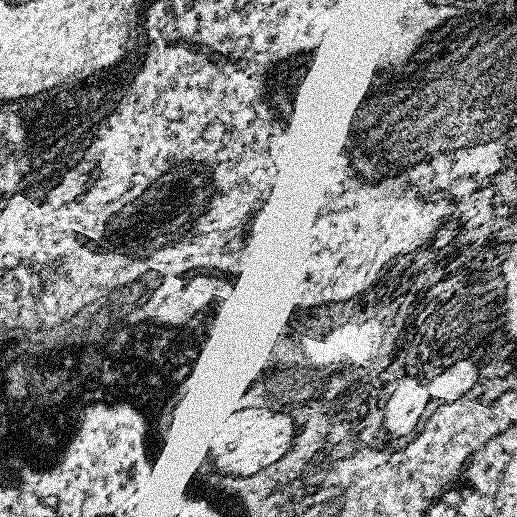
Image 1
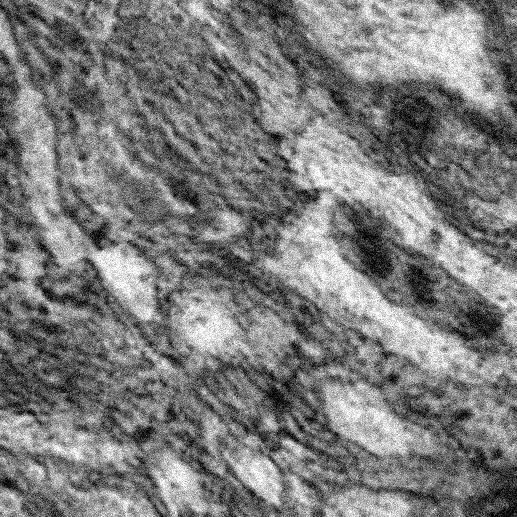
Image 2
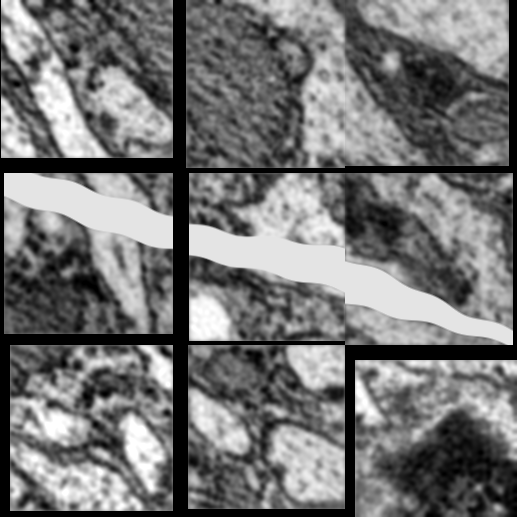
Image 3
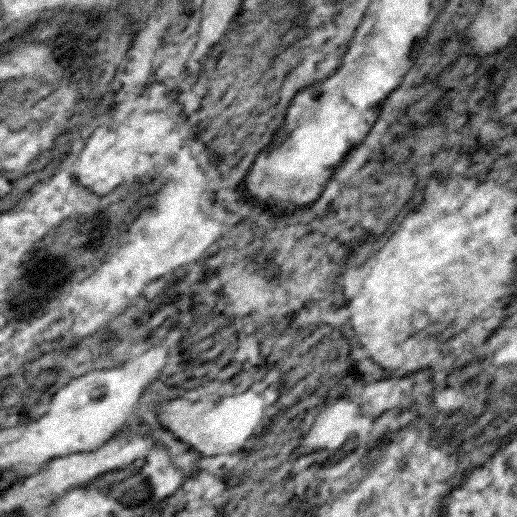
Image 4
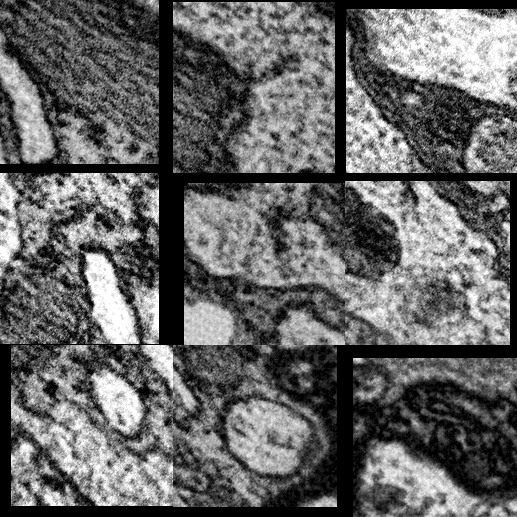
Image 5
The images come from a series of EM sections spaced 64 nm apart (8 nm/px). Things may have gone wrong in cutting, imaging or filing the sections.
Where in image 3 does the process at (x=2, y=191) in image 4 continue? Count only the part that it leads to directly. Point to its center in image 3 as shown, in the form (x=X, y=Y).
(x=505, y=184)

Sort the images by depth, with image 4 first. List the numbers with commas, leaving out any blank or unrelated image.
4, 2, 3, 5, 1

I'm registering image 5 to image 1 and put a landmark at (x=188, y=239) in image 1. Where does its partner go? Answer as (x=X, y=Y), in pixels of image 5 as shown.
(x=329, y=249)

